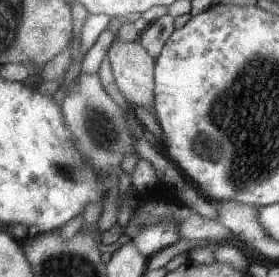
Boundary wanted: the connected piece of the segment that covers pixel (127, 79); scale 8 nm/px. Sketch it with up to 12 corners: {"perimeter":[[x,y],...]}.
{"perimeter":[[137,41],[107,56],[118,89],[154,112],[155,57]]}

